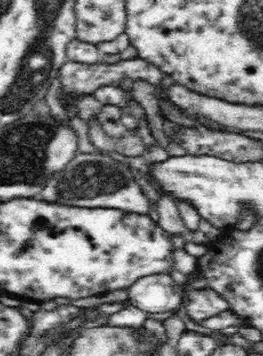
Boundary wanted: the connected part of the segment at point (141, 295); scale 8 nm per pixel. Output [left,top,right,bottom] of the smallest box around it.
[127,275,184,313]

